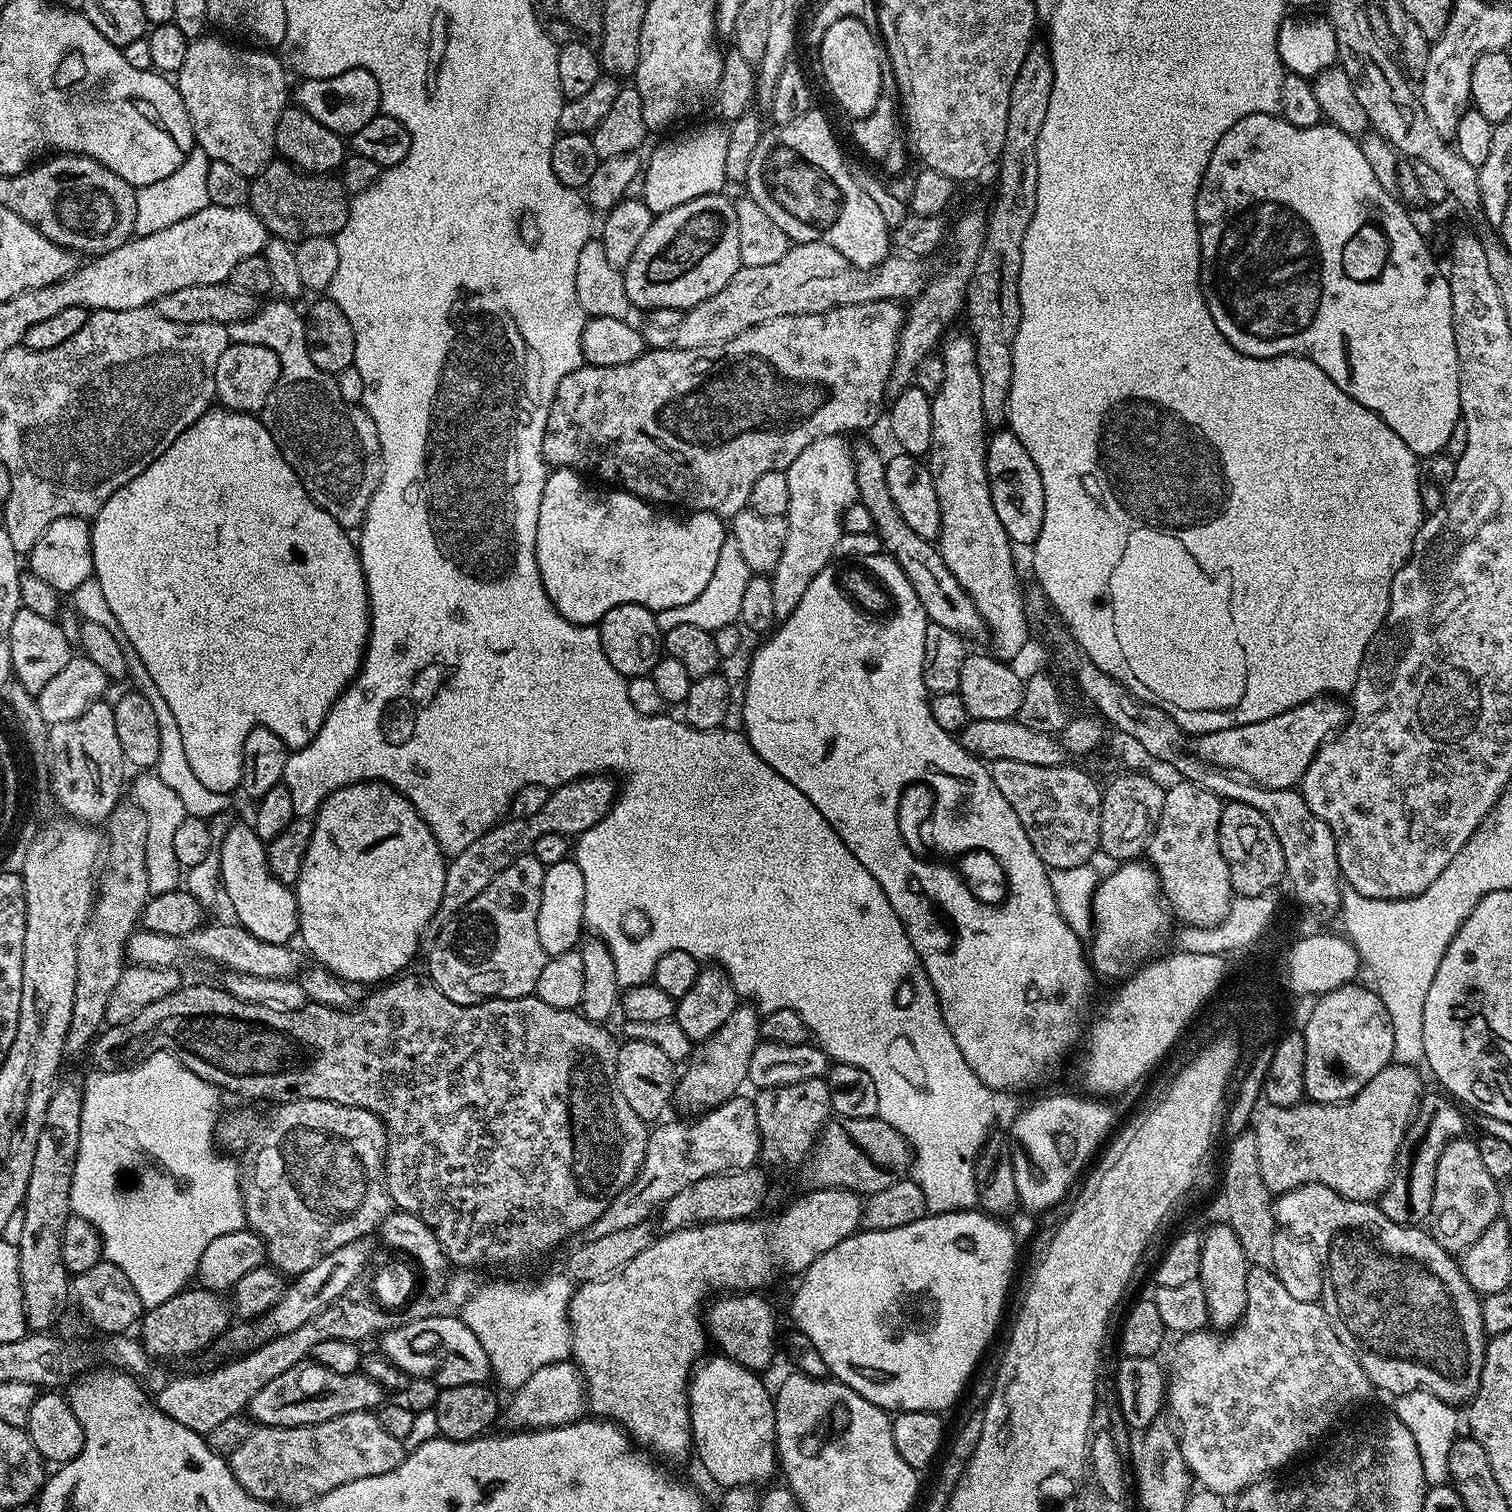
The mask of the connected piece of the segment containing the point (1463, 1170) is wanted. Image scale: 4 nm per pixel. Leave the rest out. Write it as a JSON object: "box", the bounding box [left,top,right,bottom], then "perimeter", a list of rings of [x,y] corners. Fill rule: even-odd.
{"box":[1430,1138,1501,1254],"perimeter":[[[1453,1138],[1448,1141],[1442,1150],[1442,1158],[1438,1160],[1438,1170],[1434,1174],[1434,1198],[1430,1224],[1433,1224],[1431,1227],[1434,1229],[1438,1246],[1442,1246],[1449,1254],[1463,1254],[1501,1215],[1501,1185],[1494,1178],[1490,1178],[1489,1172],[1486,1171],[1486,1166],[1478,1154],[1477,1141],[1460,1139],[1464,1138]]]}

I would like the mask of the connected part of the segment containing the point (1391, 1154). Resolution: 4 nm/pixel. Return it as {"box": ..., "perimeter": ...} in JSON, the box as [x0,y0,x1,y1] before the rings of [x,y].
{"box":[1254,1063,1422,1201],"perimeter":[[[1390,1063],[1378,1074],[1374,1074],[1371,1082],[1360,1090],[1354,1098],[1344,1100],[1341,1104],[1301,1102],[1292,1106],[1274,1106],[1270,1103],[1265,1103],[1263,1106],[1257,1107],[1254,1117],[1254,1131],[1256,1141],[1258,1142],[1258,1166],[1262,1170],[1262,1182],[1266,1182],[1266,1186],[1273,1194],[1292,1192],[1294,1189],[1301,1188],[1307,1184],[1321,1184],[1330,1190],[1334,1190],[1338,1195],[1347,1200],[1379,1201],[1381,1194],[1386,1191],[1388,1183],[1390,1183],[1394,1173],[1397,1171],[1398,1163],[1396,1164],[1396,1155],[1399,1154],[1400,1147],[1405,1147],[1408,1125],[1411,1124],[1412,1118],[1415,1116],[1416,1109],[1419,1108],[1422,1099],[1420,1076],[1416,1071],[1417,1069],[1411,1064]]]}

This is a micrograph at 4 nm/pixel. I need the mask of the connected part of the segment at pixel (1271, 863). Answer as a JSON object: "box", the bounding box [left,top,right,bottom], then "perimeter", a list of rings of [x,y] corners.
{"box":[1220,800,1285,896],"perimeter":[[[1233,800],[1225,803],[1220,810],[1220,849],[1222,858],[1226,858],[1226,866],[1230,870],[1230,882],[1236,896],[1261,896],[1276,890],[1280,879],[1285,879],[1284,859],[1280,839],[1274,834],[1270,822],[1254,806],[1246,806],[1242,802]]]}

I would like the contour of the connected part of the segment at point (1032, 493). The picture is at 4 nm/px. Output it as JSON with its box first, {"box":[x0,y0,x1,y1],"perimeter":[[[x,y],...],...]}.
{"box":[986,430,1046,546],"perimeter":[[[996,430],[986,440],[986,474],[990,486],[990,498],[998,514],[998,522],[1006,530],[1013,545],[1031,546],[1042,530],[1042,518],[1046,514],[1046,494],[1042,490],[1042,474],[1034,466],[1034,458],[1026,454],[1026,446],[1010,430]]]}

